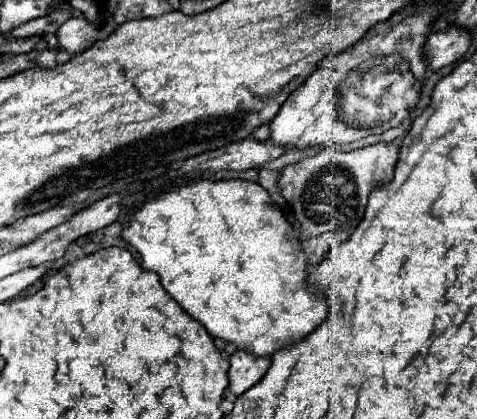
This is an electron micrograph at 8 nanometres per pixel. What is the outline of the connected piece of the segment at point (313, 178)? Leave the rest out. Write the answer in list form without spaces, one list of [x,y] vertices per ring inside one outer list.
[[[381,141],[355,151],[337,151],[333,147],[325,147],[313,157],[283,167],[277,187],[281,187],[281,195],[293,207],[293,213],[301,223],[301,239],[335,231],[341,227],[343,219],[363,217],[369,193],[375,187],[391,181],[397,159],[397,143]]]

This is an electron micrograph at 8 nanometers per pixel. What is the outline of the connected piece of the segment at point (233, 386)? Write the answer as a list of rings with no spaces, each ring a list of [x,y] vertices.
[[[237,349],[233,355],[229,355],[229,391],[233,395],[241,395],[245,393],[249,387],[253,387],[257,381],[261,381],[261,377],[267,373],[271,361],[267,357],[255,357],[247,351]]]

